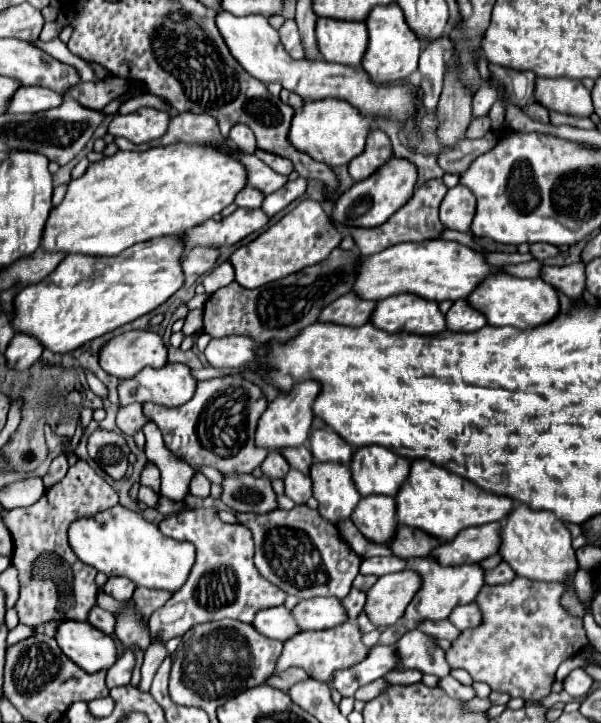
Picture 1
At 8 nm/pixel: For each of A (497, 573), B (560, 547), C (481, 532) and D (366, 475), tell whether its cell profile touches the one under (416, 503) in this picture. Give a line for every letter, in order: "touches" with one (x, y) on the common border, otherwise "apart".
A: apart
B: touches (507, 513)
C: touches (471, 526)
D: touches (405, 478)

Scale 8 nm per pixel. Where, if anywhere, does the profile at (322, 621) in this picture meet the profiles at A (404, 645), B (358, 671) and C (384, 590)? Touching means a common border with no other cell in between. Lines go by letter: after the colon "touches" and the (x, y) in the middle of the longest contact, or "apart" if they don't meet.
A: apart
B: apart
C: apart

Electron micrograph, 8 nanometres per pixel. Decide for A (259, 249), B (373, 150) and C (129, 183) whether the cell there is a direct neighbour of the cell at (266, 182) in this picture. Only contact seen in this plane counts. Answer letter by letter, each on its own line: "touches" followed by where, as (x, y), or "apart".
A: apart
B: apart
C: touches (245, 167)

